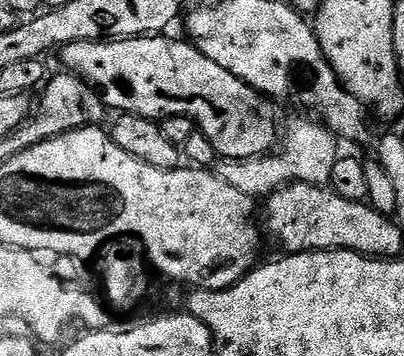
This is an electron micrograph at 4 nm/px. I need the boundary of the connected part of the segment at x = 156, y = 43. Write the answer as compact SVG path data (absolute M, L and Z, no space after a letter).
M143 36L141 38L119 38L104 42L73 42L61 47L62 62L67 71L86 79L111 111L119 115L135 114L138 118L163 120L192 120L195 127L212 140L212 148L219 159L261 158L275 149L280 138L278 126L274 123L271 103L244 80L232 76L220 64L208 60L198 47L189 41L177 42L166 36Z

